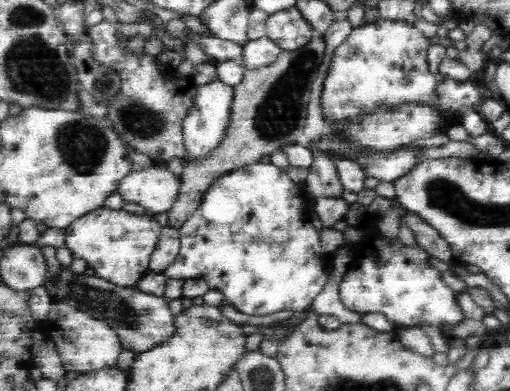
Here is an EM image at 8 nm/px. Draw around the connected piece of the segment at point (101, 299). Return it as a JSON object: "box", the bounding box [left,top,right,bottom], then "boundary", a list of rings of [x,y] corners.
{"box":[42,264,174,354],"boundary":[[[63,264],[60,265],[57,275],[51,275],[47,271],[42,283],[51,283],[55,301],[76,306],[91,317],[110,325],[117,332],[122,347],[135,354],[151,349],[159,342],[165,341],[174,330],[174,315],[163,296],[143,293],[135,286],[115,285],[103,277],[85,275],[85,272],[73,273],[69,266]]]}

